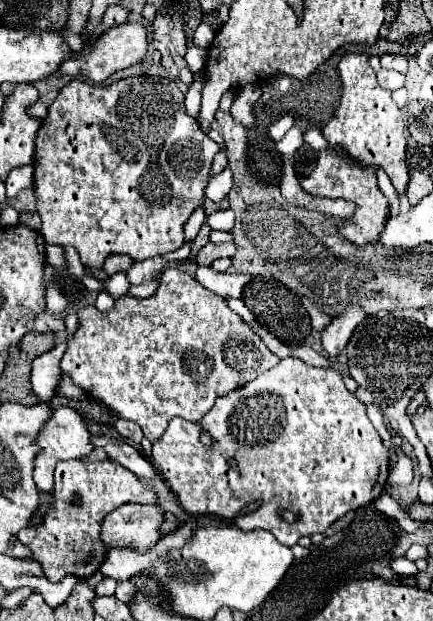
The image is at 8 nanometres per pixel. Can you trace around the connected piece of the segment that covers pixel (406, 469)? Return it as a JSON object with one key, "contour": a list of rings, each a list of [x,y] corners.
{"contour":[[[397,447],[397,463],[389,473],[389,485],[409,485],[413,481],[413,463],[411,459]]]}

